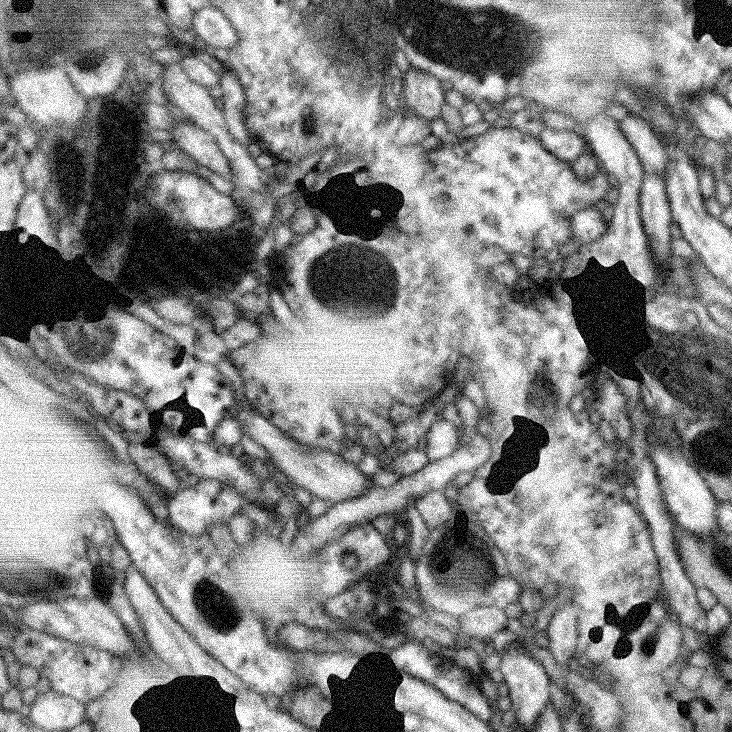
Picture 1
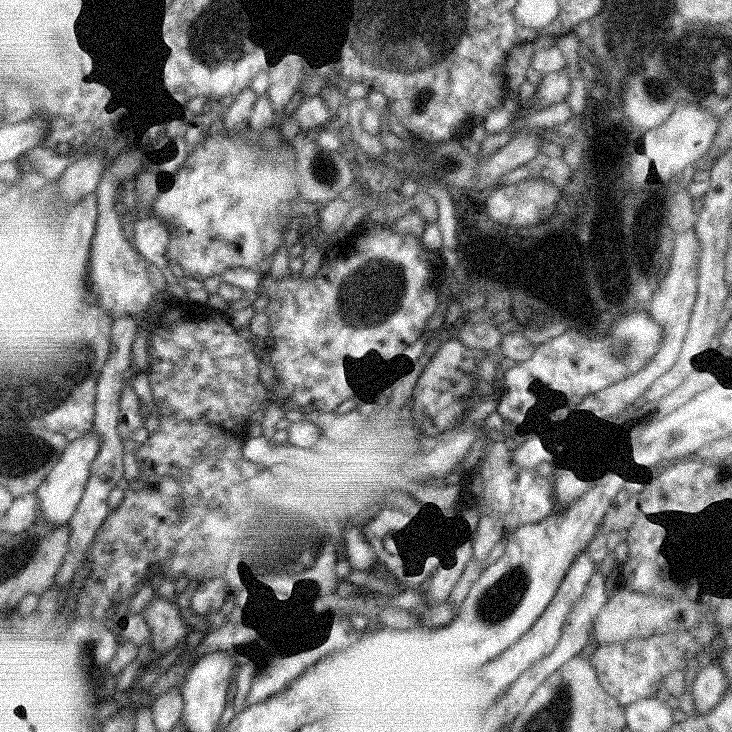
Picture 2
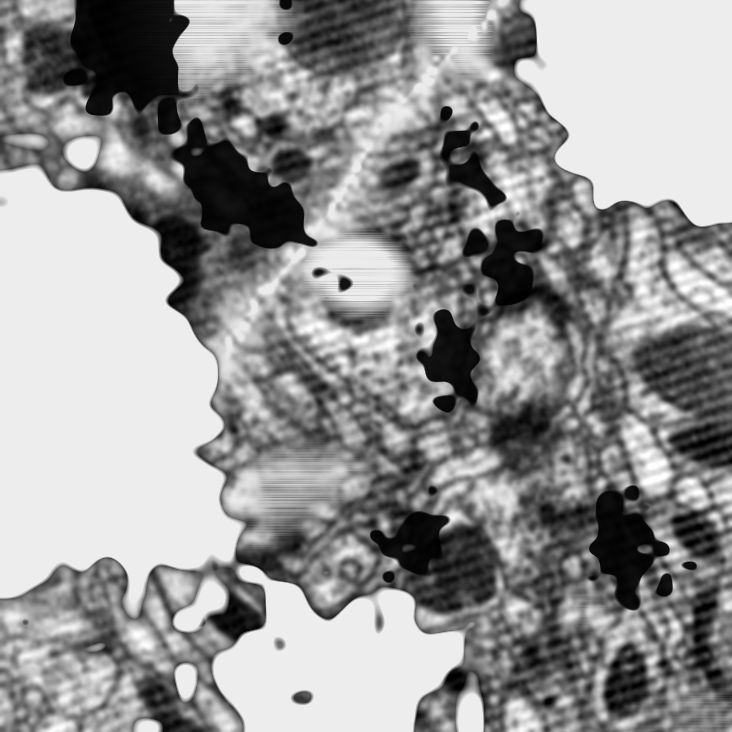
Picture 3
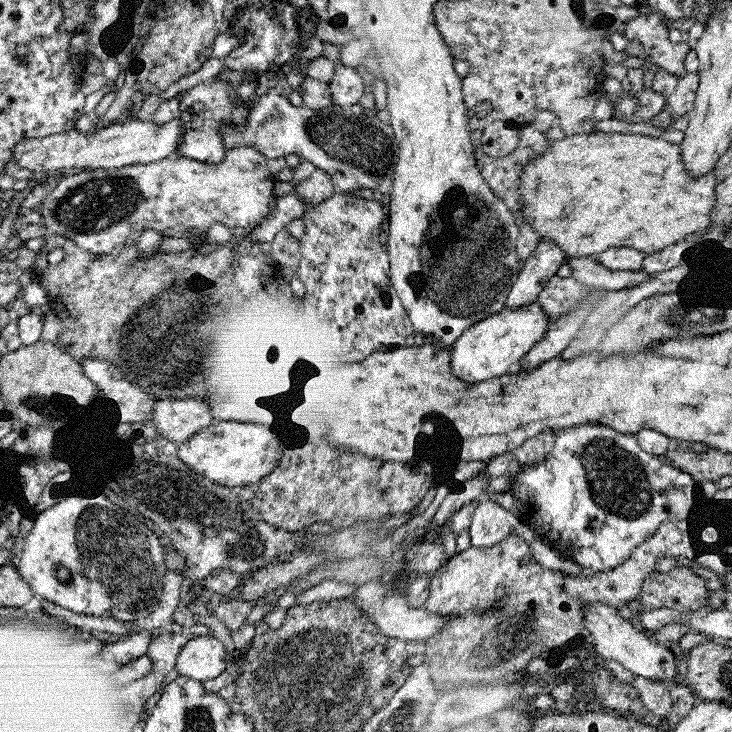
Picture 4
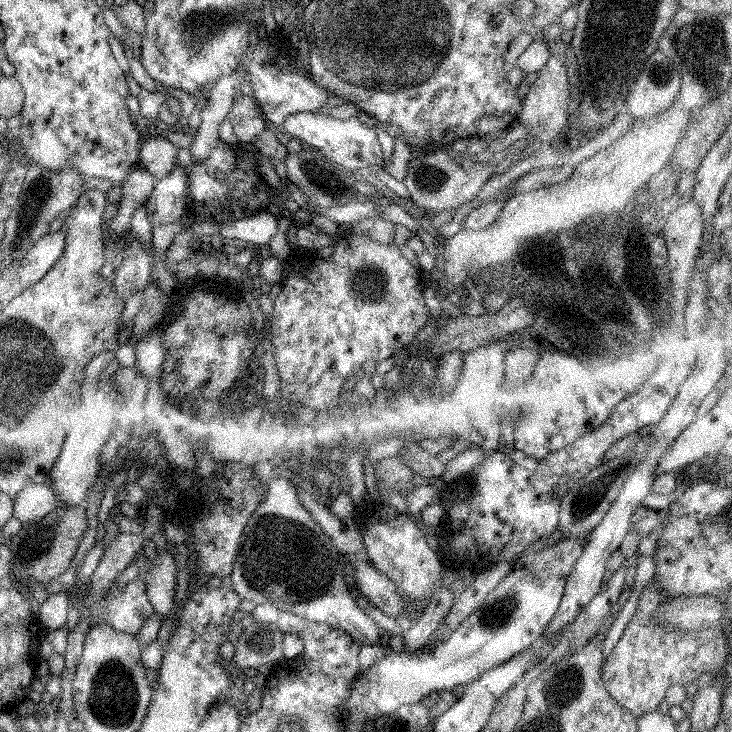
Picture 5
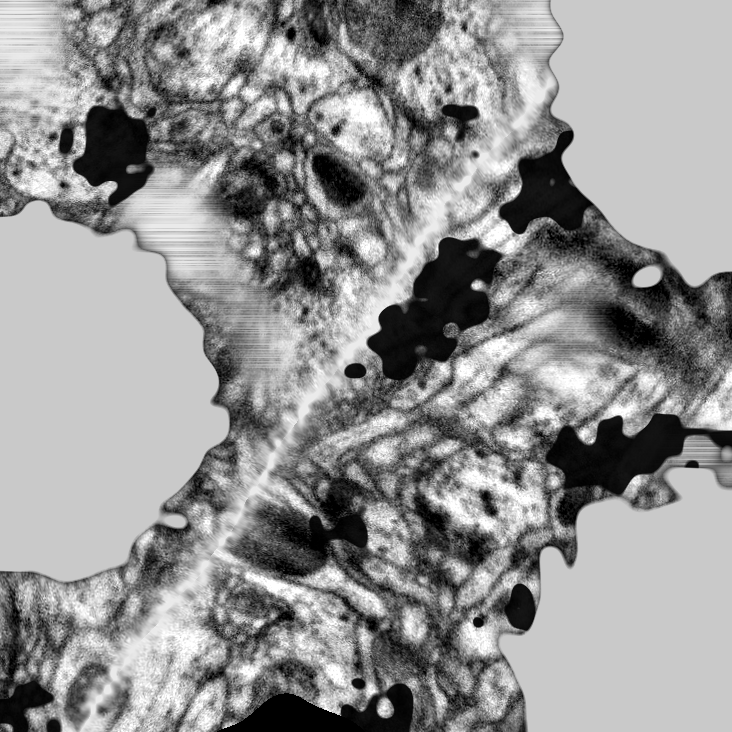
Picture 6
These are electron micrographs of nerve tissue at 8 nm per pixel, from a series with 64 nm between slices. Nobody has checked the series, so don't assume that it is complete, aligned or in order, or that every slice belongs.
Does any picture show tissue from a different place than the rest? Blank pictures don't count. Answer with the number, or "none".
4

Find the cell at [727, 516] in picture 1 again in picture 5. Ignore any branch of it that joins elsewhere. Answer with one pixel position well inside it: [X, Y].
[36, 502]

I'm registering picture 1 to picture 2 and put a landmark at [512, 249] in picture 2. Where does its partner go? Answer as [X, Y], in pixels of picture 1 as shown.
[203, 246]

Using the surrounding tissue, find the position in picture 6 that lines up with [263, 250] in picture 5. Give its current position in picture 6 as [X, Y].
[270, 249]

